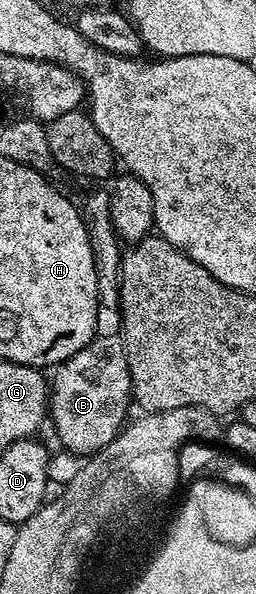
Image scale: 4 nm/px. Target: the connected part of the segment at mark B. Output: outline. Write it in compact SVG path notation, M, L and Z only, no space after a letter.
M101 332L82 351L68 361L63 361L55 370L56 378L50 381L50 425L56 428L56 437L70 453L93 455L104 449L124 429L128 413L128 401L133 400L132 380L126 363L123 336Z

